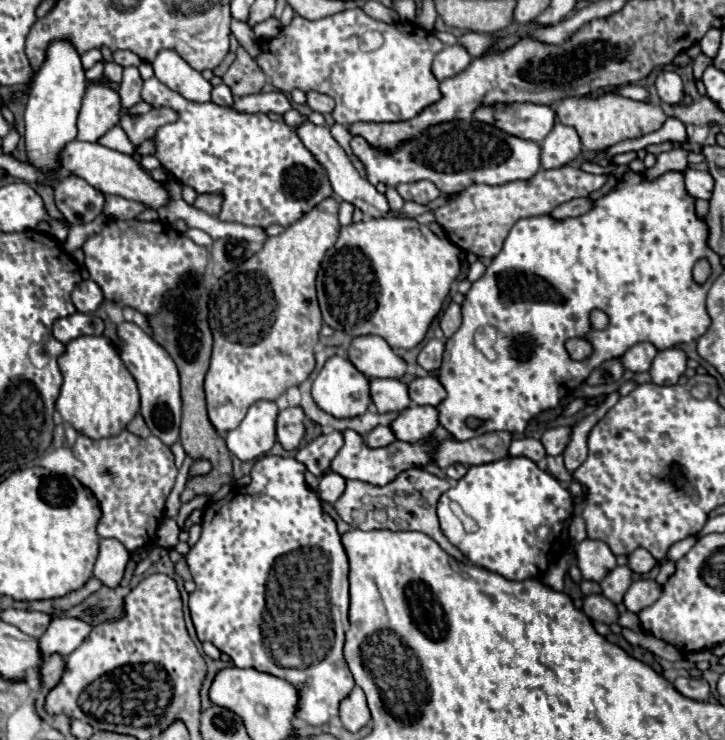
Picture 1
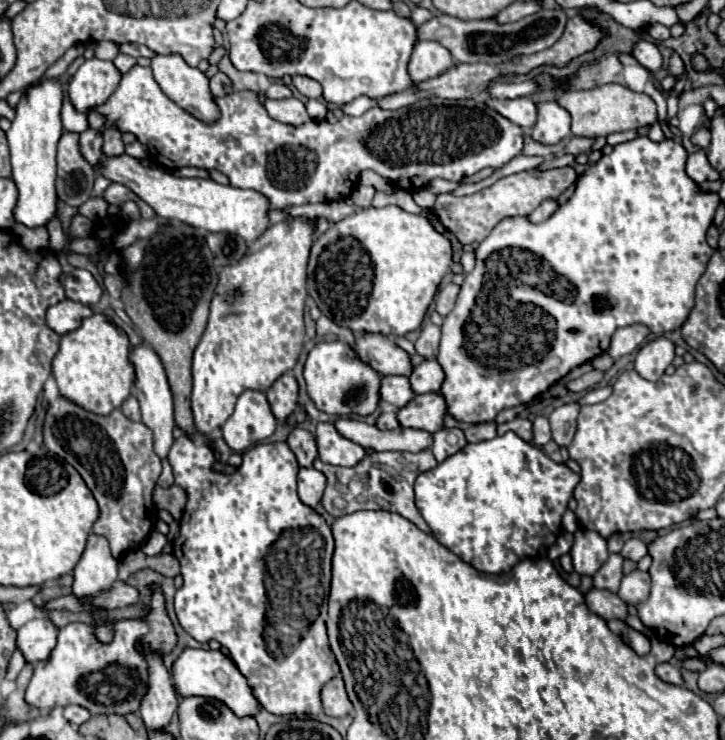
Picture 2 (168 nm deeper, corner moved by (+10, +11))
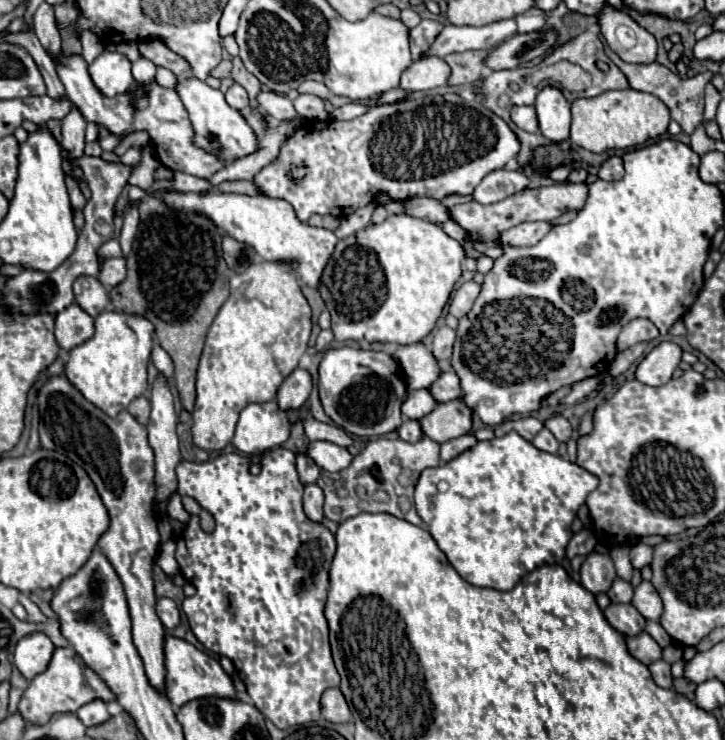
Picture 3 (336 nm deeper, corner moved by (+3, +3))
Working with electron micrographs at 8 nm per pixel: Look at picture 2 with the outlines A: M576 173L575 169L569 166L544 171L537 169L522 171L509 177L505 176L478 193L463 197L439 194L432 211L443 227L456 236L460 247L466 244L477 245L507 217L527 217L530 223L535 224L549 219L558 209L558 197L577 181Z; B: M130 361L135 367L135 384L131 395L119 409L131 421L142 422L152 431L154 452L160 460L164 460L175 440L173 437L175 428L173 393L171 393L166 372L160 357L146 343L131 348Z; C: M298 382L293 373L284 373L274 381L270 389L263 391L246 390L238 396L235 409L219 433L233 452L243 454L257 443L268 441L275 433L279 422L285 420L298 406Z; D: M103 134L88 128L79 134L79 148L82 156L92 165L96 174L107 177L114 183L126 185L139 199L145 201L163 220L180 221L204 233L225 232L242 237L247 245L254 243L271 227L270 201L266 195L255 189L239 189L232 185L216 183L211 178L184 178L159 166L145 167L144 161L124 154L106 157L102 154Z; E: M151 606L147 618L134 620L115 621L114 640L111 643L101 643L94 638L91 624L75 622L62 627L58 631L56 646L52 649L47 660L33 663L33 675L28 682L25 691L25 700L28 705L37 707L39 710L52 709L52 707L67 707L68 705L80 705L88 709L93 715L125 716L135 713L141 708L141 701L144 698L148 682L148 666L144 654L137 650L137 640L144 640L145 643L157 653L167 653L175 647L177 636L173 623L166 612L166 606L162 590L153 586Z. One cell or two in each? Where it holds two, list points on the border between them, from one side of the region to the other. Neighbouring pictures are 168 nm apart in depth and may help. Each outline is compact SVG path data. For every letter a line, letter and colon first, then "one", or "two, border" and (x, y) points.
A: two, border (556, 200), (554, 198), (546, 198), (526, 216)
B: two, border (131, 393), (139, 406), (141, 421)
C: two, border (265, 392), (269, 407), (279, 421)
D: one
E: one

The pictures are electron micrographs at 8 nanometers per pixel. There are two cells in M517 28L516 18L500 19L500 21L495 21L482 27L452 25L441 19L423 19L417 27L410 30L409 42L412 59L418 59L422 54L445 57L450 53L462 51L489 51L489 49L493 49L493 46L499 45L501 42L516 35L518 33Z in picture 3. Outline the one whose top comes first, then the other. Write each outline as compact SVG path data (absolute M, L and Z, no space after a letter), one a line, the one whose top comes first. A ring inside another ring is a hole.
M516 18L500 19L482 27L458 26L445 22L443 31L429 48L428 54L445 57L450 53L482 50L489 51L517 32Z
M423 19L417 27L410 30L409 42L412 59L418 59L422 54L428 54L433 42L443 31L445 21L438 19Z

